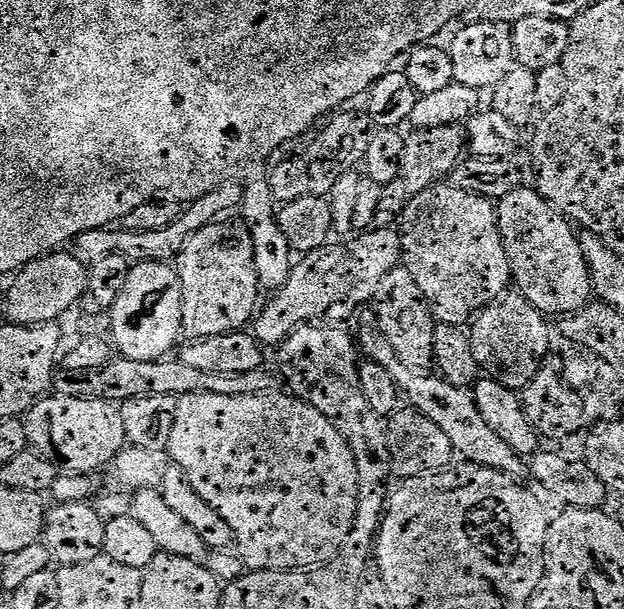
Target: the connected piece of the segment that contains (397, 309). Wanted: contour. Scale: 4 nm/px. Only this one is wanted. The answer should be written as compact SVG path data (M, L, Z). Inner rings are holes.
M399 265L386 273L386 278L378 284L375 307L375 326L384 334L386 341L390 341L390 349L394 349L398 361L413 369L431 368L434 364L434 333L437 321L432 316L422 289L418 289L418 281L414 281L408 267Z

